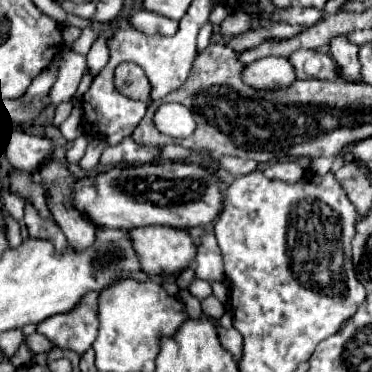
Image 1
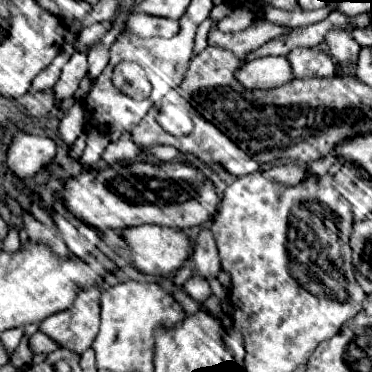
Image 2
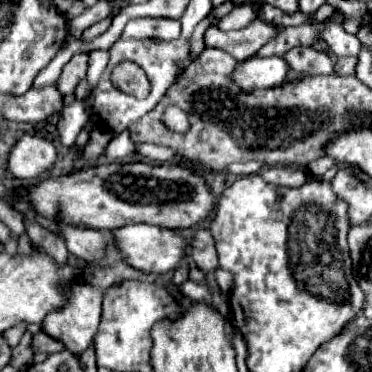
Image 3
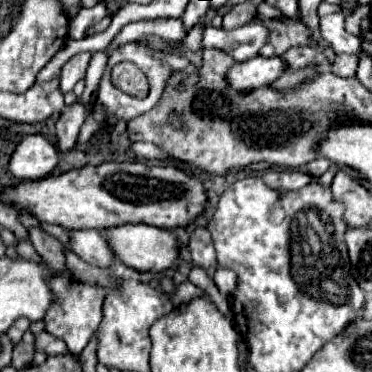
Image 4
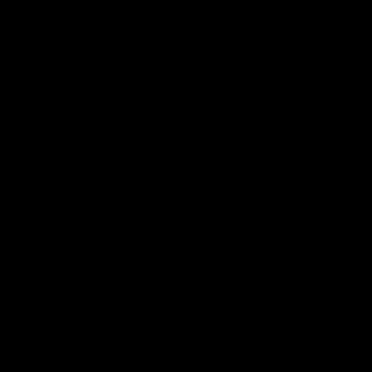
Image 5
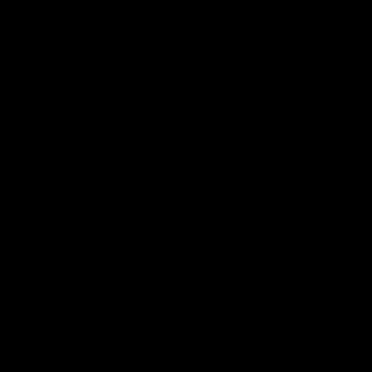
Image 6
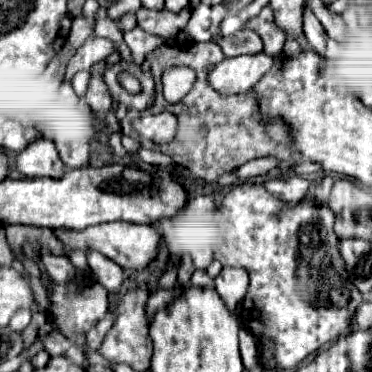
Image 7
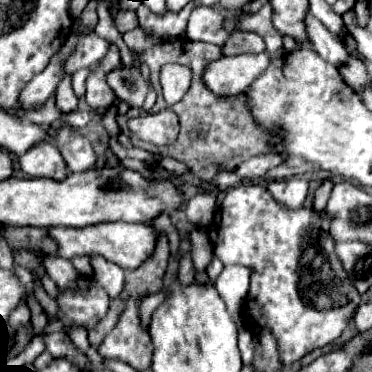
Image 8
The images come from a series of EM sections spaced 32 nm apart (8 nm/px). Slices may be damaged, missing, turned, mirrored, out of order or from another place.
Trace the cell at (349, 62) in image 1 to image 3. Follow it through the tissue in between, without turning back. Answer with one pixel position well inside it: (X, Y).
(340, 43)

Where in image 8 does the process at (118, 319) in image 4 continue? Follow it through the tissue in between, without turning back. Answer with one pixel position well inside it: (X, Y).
(131, 342)

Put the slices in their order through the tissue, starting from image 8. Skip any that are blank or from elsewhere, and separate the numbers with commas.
8, 7, 4, 3, 2, 1

